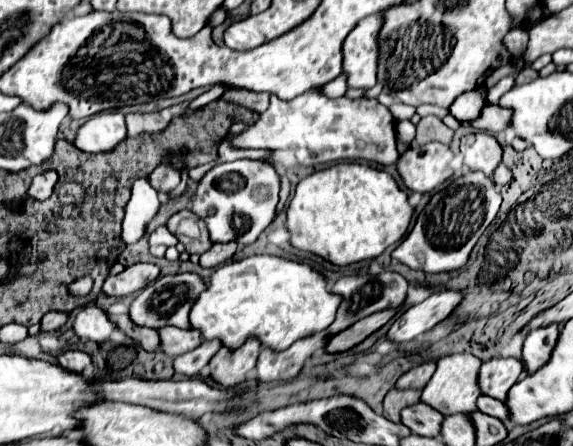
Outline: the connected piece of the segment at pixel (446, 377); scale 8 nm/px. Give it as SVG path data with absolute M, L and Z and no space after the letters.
M453 354L437 360L437 372L429 380L429 384L423 388L421 402L427 402L435 410L439 410L443 416L451 416L457 412L471 412L477 410L477 398L481 396L477 376L479 376L481 360L473 354Z

